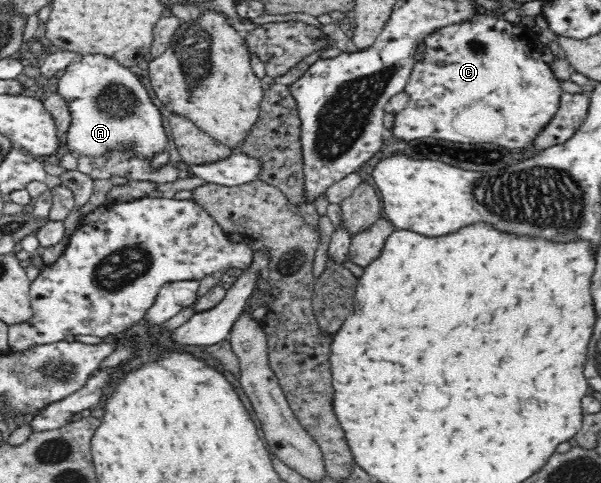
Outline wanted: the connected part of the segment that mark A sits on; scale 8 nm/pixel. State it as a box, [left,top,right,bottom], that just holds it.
[52,54,172,161]

